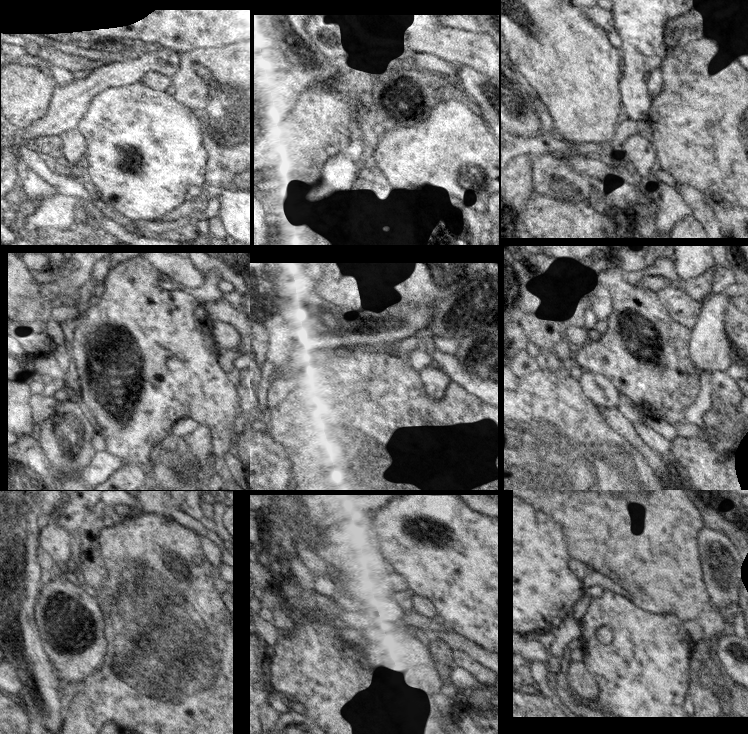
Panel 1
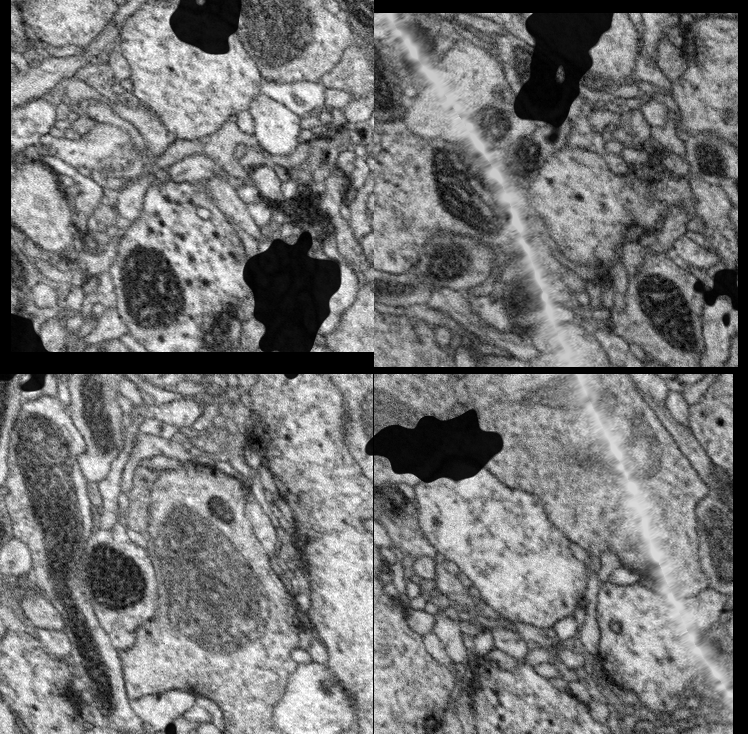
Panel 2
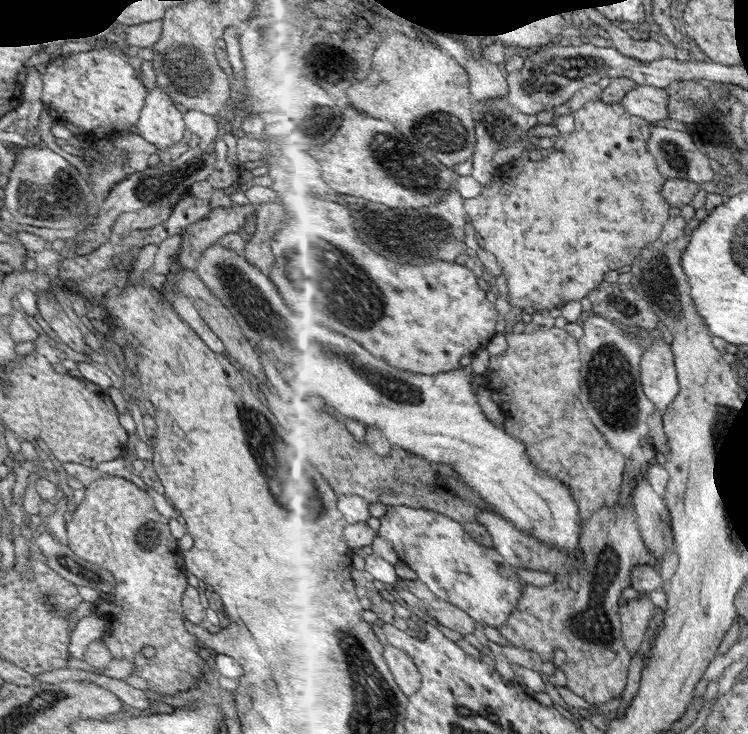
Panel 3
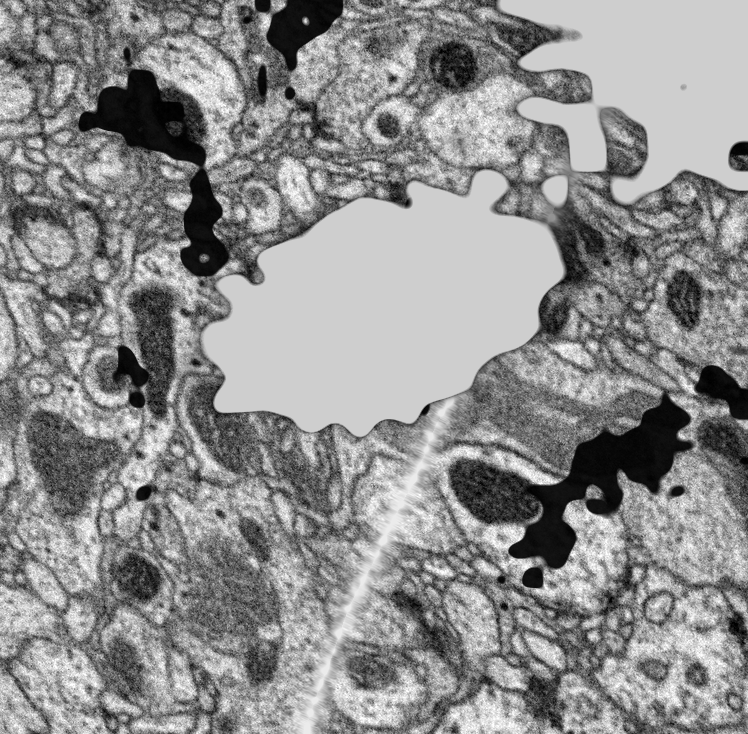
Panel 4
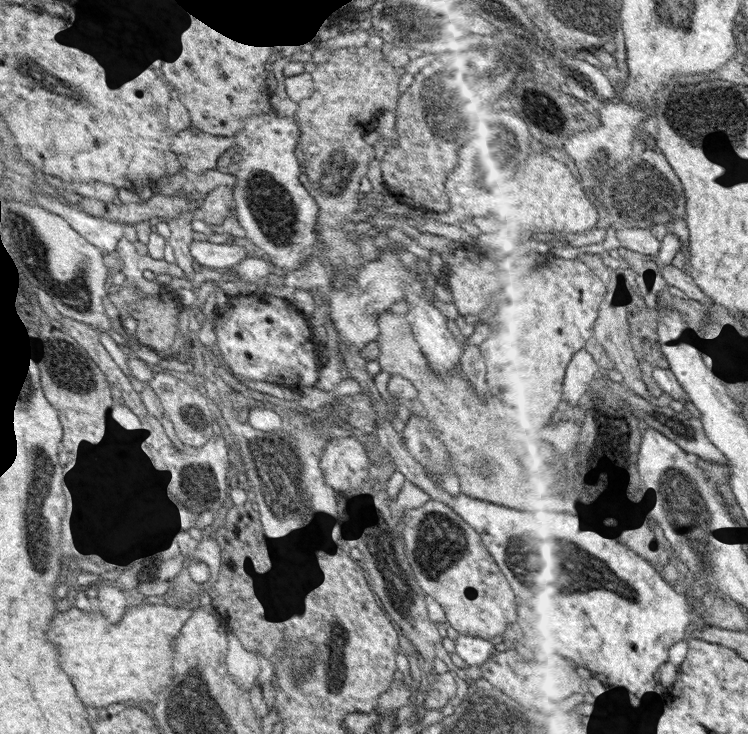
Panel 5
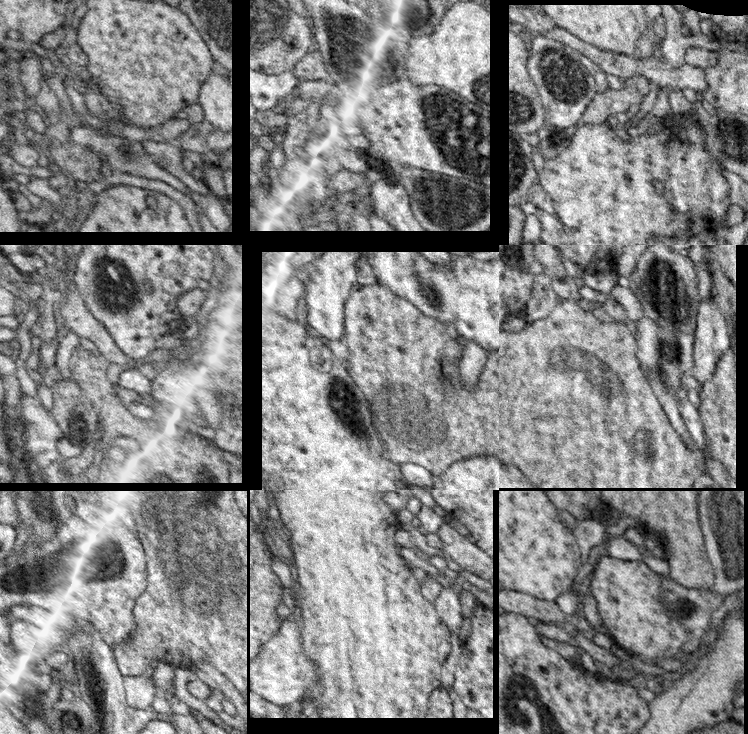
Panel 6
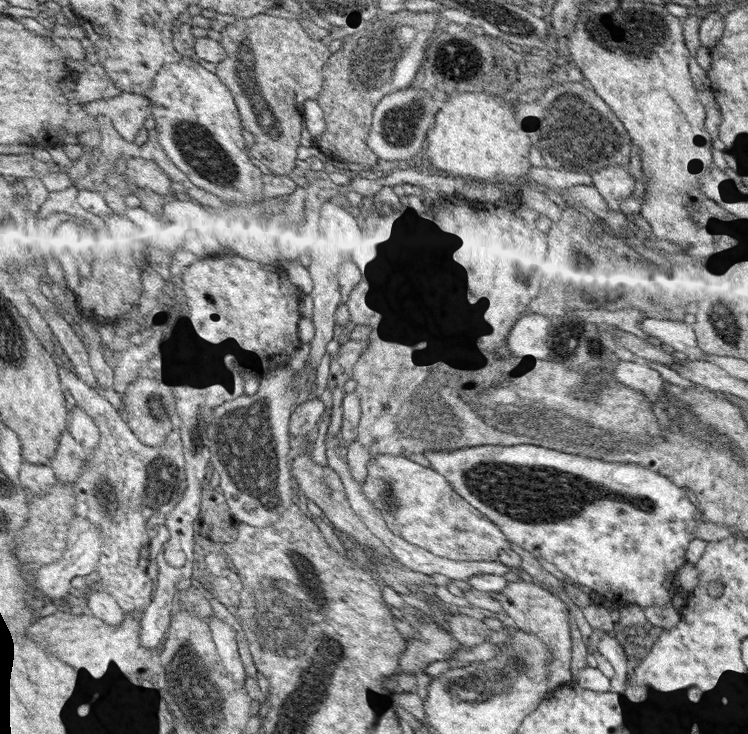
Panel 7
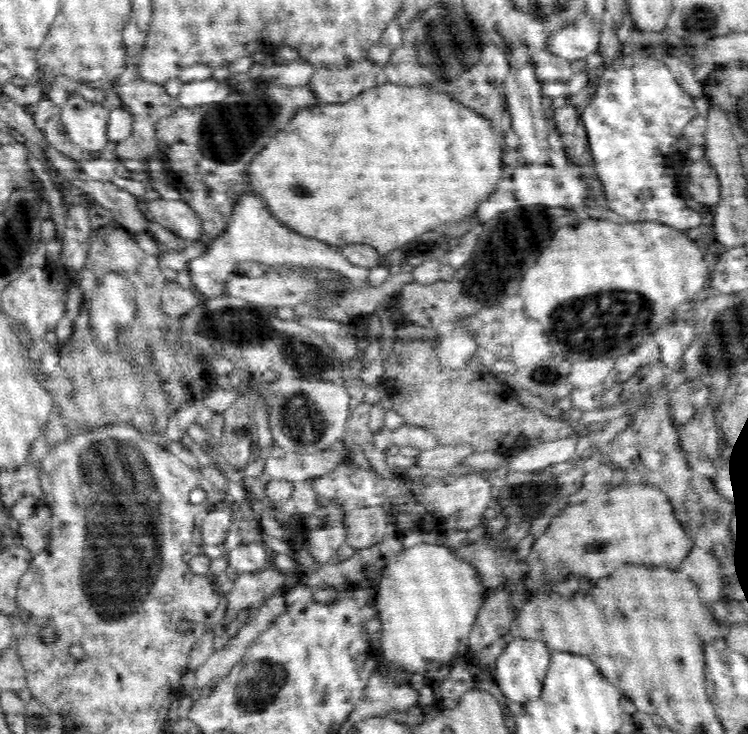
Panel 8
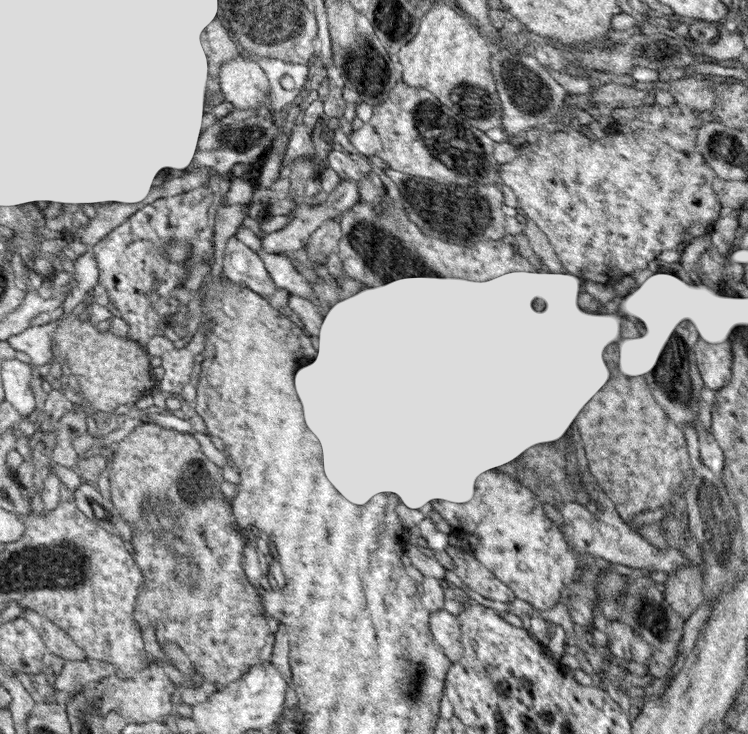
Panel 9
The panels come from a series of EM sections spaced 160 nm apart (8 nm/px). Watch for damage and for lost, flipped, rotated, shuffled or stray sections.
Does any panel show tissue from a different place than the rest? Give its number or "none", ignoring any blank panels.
8

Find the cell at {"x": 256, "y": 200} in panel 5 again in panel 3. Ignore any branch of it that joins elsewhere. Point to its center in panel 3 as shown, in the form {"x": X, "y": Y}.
{"x": 100, "y": 92}

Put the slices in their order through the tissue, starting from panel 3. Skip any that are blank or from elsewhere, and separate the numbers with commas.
3, 9, 6, 2, 1, 4, 7, 5

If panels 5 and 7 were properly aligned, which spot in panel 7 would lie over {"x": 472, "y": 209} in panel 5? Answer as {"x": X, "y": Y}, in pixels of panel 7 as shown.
{"x": 395, "y": 166}

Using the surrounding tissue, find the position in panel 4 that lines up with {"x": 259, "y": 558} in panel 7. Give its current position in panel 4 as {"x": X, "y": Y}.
{"x": 230, "y": 539}

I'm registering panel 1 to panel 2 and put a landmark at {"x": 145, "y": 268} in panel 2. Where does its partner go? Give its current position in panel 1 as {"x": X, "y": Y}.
{"x": 98, "y": 336}

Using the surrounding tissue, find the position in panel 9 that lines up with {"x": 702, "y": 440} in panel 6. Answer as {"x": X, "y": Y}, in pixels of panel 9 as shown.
{"x": 716, "y": 441}

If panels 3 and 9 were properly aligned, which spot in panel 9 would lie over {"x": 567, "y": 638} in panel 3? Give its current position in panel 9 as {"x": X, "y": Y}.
{"x": 600, "y": 613}

